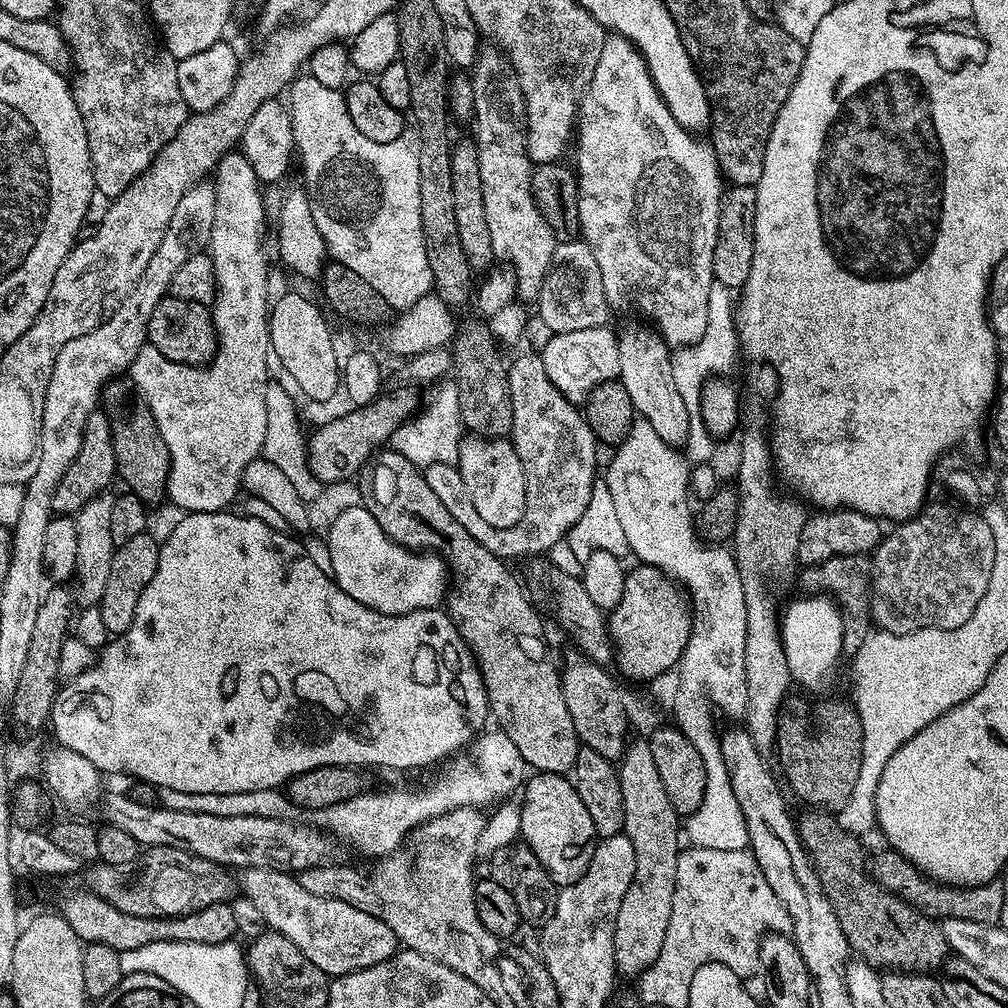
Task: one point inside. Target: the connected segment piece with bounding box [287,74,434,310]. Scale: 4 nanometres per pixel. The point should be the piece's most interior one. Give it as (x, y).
(364, 195)

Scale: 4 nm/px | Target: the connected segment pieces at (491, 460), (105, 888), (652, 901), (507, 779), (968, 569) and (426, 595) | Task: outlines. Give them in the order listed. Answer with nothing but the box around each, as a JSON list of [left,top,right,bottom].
[[458,435,526,529],[91,846,238,918],[614,738,682,978],[307,731,526,858],[870,504,994,634],[326,506,450,616]]

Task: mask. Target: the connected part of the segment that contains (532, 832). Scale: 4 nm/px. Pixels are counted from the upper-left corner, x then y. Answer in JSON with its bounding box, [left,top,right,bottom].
[520,772,598,885]

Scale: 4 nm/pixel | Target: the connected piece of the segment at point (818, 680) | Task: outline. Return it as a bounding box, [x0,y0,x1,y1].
[779,594,844,692]

